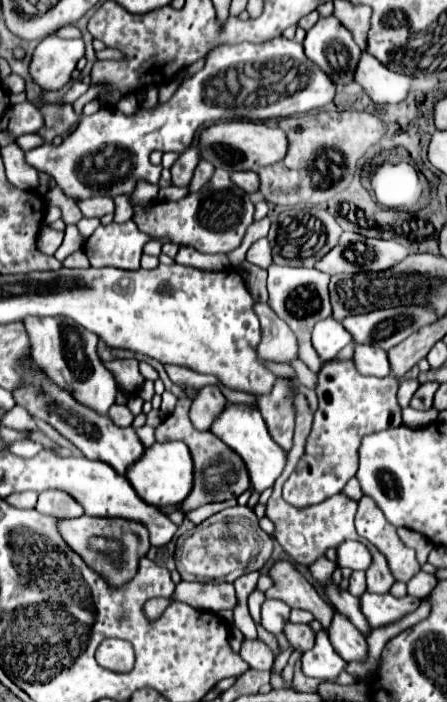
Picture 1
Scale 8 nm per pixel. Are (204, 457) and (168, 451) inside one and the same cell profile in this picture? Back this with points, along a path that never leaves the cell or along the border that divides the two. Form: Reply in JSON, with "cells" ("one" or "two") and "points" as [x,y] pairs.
{"cells":"two","points":[[156,441],[183,441],[190,448],[191,456],[194,460],[194,488],[193,490],[191,490],[190,495]]}

